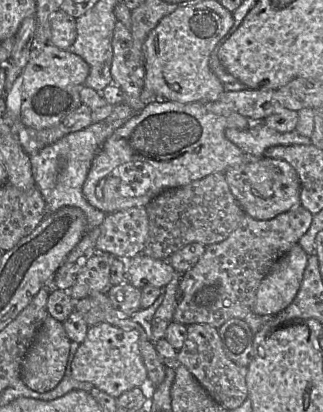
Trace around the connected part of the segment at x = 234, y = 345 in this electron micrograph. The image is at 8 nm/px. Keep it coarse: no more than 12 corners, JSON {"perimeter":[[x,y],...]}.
{"perimeter":[[244,319],[219,329],[226,356],[247,367],[253,332]]}

